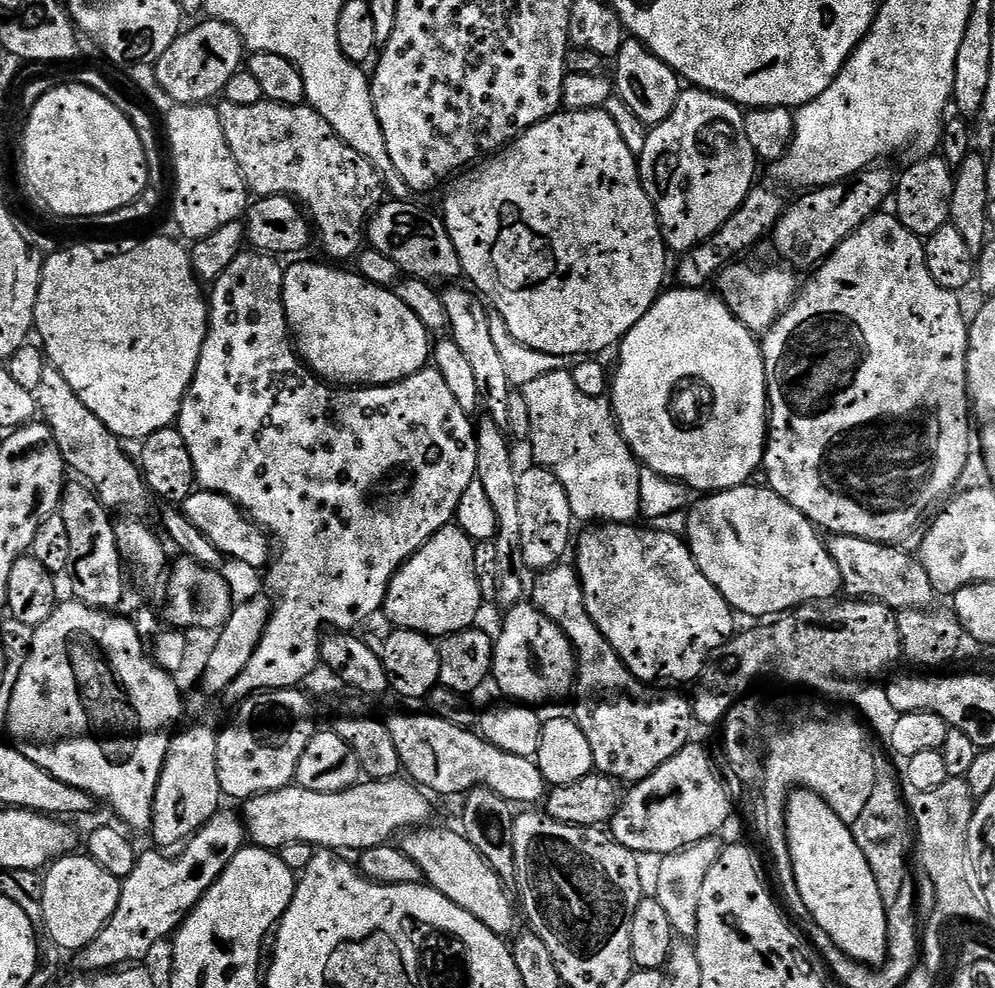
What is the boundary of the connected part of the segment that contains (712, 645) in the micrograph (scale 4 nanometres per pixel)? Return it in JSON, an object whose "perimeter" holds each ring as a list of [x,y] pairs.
{"perimeter":[[[604,522],[599,526],[589,527],[592,529],[589,532],[582,533],[581,536],[579,533],[578,539],[574,544],[574,556],[576,552],[574,567],[576,573],[580,575],[580,585],[586,602],[586,610],[590,614],[594,626],[598,626],[598,630],[602,630],[606,642],[610,642],[610,646],[614,646],[618,658],[622,658],[622,662],[639,680],[645,682],[656,682],[652,680],[689,680],[689,682],[695,682],[699,680],[700,674],[704,670],[704,665],[708,663],[716,649],[721,648],[733,635],[732,616],[734,617],[734,610],[728,605],[724,595],[708,581],[706,574],[702,574],[702,570],[692,557],[692,551],[689,550],[687,543],[681,537],[679,540],[672,532],[659,532],[656,528],[636,527],[635,523],[613,524]]]}

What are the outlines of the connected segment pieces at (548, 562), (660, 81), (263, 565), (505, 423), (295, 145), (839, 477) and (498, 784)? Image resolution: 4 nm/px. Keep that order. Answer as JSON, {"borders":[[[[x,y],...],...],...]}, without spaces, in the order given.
{"borders":[[[[531,466],[521,471],[517,478],[519,525],[521,526],[521,548],[525,566],[539,574],[547,568],[554,568],[569,555],[574,540],[572,524],[574,517],[570,510],[570,498],[562,490],[562,482],[550,474],[550,470]]],[[[625,38],[618,54],[614,58],[616,64],[616,76],[614,75],[614,92],[619,96],[634,114],[638,114],[640,121],[645,126],[661,124],[674,110],[682,91],[682,81],[676,75],[676,71],[658,54],[654,54],[642,41],[635,38]]],[[[194,490],[184,499],[182,516],[187,523],[189,520],[222,555],[229,556],[230,559],[237,560],[238,563],[245,564],[248,568],[264,570],[269,567],[274,556],[269,533],[255,520],[249,518],[244,509],[228,496],[217,492]]],[[[452,282],[445,288],[448,289],[443,289],[440,297],[442,306],[446,306],[447,331],[450,333],[450,338],[469,359],[470,368],[474,371],[474,378],[477,379],[481,405],[487,410],[485,413],[500,429],[506,430],[509,426],[509,394],[512,387],[506,378],[506,370],[503,369],[498,349],[490,338],[489,309],[485,301],[471,287],[463,288],[460,282]]],[[[221,99],[218,104],[220,117],[222,118],[222,130],[226,134],[226,142],[230,146],[230,150],[234,154],[234,158],[240,167],[240,173],[244,175],[244,179],[248,181],[248,187],[257,197],[262,196],[290,196],[297,204],[301,205],[310,217],[311,223],[314,225],[315,235],[318,240],[324,243],[324,252],[336,262],[344,262],[340,260],[348,260],[359,257],[362,249],[366,244],[366,225],[368,217],[380,207],[386,196],[386,189],[380,179],[380,171],[370,163],[362,154],[358,154],[358,150],[354,150],[346,142],[342,142],[342,138],[338,138],[338,134],[330,126],[330,122],[326,122],[326,118],[322,118],[322,114],[318,114],[313,108],[304,104],[273,104],[270,100],[261,100],[254,106],[234,106],[234,102]]],[[[881,210],[876,215],[864,220],[858,230],[854,230],[845,240],[828,256],[825,256],[822,263],[815,269],[816,272],[808,281],[799,285],[796,298],[792,301],[790,307],[784,311],[783,316],[779,316],[772,327],[763,333],[760,349],[762,350],[762,358],[766,366],[766,386],[768,387],[768,445],[764,448],[764,462],[762,465],[763,475],[768,475],[766,480],[767,487],[774,489],[786,502],[790,502],[790,506],[794,506],[804,515],[807,520],[812,521],[817,529],[823,530],[828,534],[838,536],[853,536],[854,538],[866,538],[867,540],[878,540],[881,544],[896,544],[900,539],[915,526],[920,520],[920,515],[931,506],[935,500],[942,496],[947,497],[953,491],[952,487],[960,484],[960,475],[966,466],[970,449],[974,444],[974,432],[968,429],[968,416],[970,417],[970,401],[968,398],[968,379],[966,378],[966,354],[968,353],[968,324],[966,323],[966,312],[960,309],[960,296],[955,292],[946,290],[942,286],[938,286],[938,282],[934,282],[934,278],[930,278],[930,270],[926,270],[926,254],[924,253],[924,240],[916,236],[910,230],[906,230],[906,226],[902,226],[902,222],[894,214],[887,216],[887,211]]],[[[396,712],[392,717],[387,717],[386,723],[390,730],[390,738],[394,738],[394,746],[398,750],[401,769],[406,773],[407,779],[425,793],[437,792],[440,796],[460,798],[472,788],[486,787],[504,800],[508,800],[513,806],[536,806],[550,791],[550,785],[533,757],[506,754],[506,750],[498,750],[498,746],[494,746],[475,731],[459,728],[431,714],[419,716],[416,712]]]]}

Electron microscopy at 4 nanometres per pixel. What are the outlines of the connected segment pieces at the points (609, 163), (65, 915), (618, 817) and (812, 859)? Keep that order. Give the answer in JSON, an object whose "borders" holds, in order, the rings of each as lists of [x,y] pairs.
{"borders":[[[[587,108],[577,112],[561,110],[555,116],[547,116],[542,122],[530,126],[491,158],[457,175],[451,184],[452,189],[444,196],[442,215],[446,230],[454,242],[454,250],[458,250],[463,275],[468,275],[472,279],[471,287],[478,290],[479,295],[495,312],[502,314],[506,326],[510,326],[510,334],[514,334],[518,342],[542,354],[580,355],[588,358],[593,354],[600,354],[596,352],[606,351],[611,344],[612,347],[619,345],[624,335],[644,317],[646,310],[650,310],[652,303],[660,297],[665,287],[664,271],[668,268],[670,252],[664,243],[664,235],[660,233],[660,223],[654,206],[646,194],[644,183],[640,180],[637,153],[632,152],[630,146],[626,146],[626,138],[622,138],[618,126],[614,126],[614,118],[610,118],[608,112],[599,108]]],[[[69,854],[52,861],[43,873],[44,889],[40,892],[40,912],[44,915],[47,939],[65,953],[73,954],[87,948],[108,925],[114,910],[118,910],[122,883],[121,877],[110,874],[110,870],[102,870],[91,856],[76,855]]],[[[690,742],[681,752],[674,754],[654,774],[650,774],[645,780],[639,780],[627,789],[622,803],[613,814],[610,821],[610,835],[618,841],[626,850],[637,854],[645,852],[648,856],[659,858],[669,856],[675,852],[681,852],[694,842],[711,840],[724,828],[728,815],[732,812],[732,804],[728,801],[728,792],[724,789],[722,781],[716,777],[712,764],[708,761],[708,752],[697,742]]],[[[796,790],[789,795],[785,807],[785,834],[798,886],[798,900],[806,904],[810,920],[830,934],[838,951],[849,959],[860,965],[882,965],[888,957],[888,913],[882,906],[882,894],[878,894],[878,882],[874,882],[874,870],[870,870],[866,854],[862,854],[858,842],[852,837],[851,827],[830,810],[817,792]]]]}

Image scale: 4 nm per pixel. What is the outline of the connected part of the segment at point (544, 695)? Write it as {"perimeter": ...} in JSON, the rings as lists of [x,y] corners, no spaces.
{"perimeter":[[[531,602],[513,605],[503,613],[504,625],[500,637],[494,640],[491,675],[496,676],[496,684],[505,692],[505,697],[528,706],[540,706],[543,700],[560,700],[576,687],[576,650],[566,638],[566,634],[546,614],[542,614]]]}

